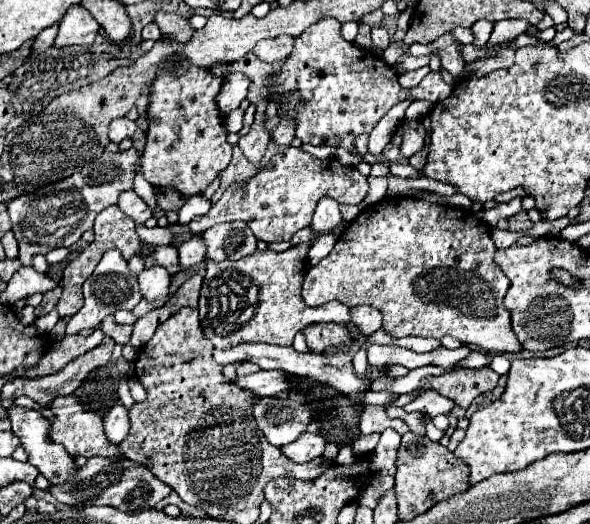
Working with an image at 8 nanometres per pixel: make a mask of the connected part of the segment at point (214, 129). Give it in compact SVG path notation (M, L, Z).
M169 56L165 62L181 62L187 66L187 72L183 76L169 76L165 70L157 72L147 108L149 130L141 156L141 174L151 186L177 190L181 196L189 198L203 194L231 162L233 146L227 142L227 130L223 128L225 118L217 108L223 78L207 68L187 64L183 56Z

